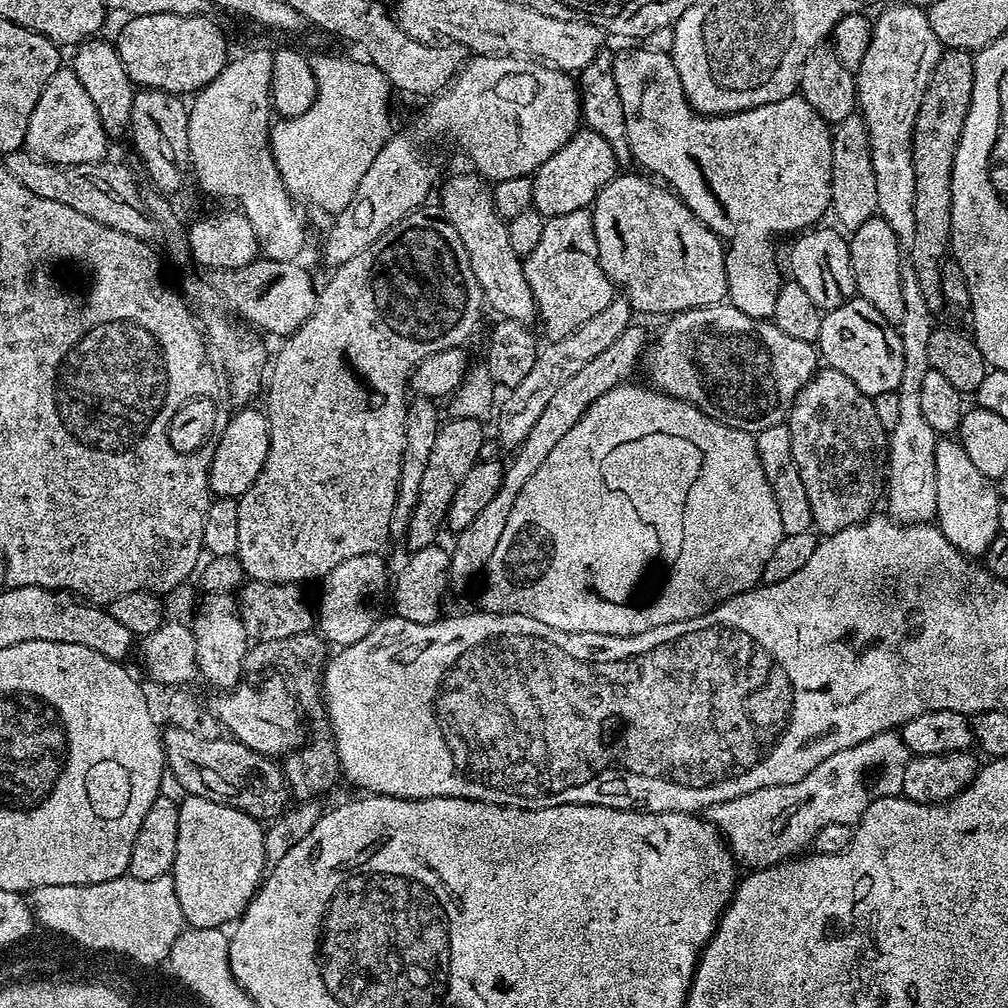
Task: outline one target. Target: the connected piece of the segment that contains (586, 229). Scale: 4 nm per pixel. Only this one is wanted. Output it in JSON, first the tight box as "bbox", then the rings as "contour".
{"bbox":[523,208,614,341],"contour":[[[588,208],[573,210],[570,214],[558,214],[545,219],[542,239],[538,241],[538,246],[534,254],[523,257],[524,273],[526,282],[530,282],[530,290],[534,294],[536,303],[536,314],[539,323],[544,323],[544,332],[548,335],[549,341],[566,338],[582,322],[590,322],[594,314],[599,314],[606,310],[606,306],[614,299],[614,285],[600,265],[598,256],[598,242],[594,238],[594,222],[592,213]]]}

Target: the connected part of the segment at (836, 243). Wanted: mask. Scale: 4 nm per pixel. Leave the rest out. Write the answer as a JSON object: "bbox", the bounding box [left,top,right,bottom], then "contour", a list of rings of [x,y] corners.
{"bbox":[790,226,857,310],"contour":[[[813,226],[807,230],[801,231],[799,235],[795,237],[796,240],[792,244],[792,273],[790,273],[791,279],[798,282],[798,286],[802,286],[802,290],[806,290],[806,294],[810,294],[810,298],[817,304],[822,310],[830,308],[837,308],[846,303],[847,300],[853,299],[857,295],[856,283],[854,282],[854,270],[850,266],[850,250],[848,249],[848,240],[846,239],[843,231],[837,230],[835,227],[824,228],[825,226]]]}

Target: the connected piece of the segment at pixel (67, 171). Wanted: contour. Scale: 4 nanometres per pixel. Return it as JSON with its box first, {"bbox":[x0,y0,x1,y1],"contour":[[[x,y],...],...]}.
{"bbox":[2,150,156,242],"contour":[[[27,150],[9,152],[2,160],[2,166],[6,171],[14,174],[14,178],[18,178],[18,182],[22,182],[22,186],[26,186],[26,190],[38,194],[38,198],[51,198],[54,202],[62,202],[62,206],[70,206],[73,210],[78,210],[78,214],[86,214],[86,218],[94,218],[94,222],[102,222],[102,226],[122,230],[122,234],[130,234],[145,242],[151,241],[156,232],[156,223],[149,218],[148,212],[144,208],[137,177],[132,177],[131,170],[124,164],[108,163],[70,164],[67,166],[52,164],[48,160],[37,158],[33,152]]]}

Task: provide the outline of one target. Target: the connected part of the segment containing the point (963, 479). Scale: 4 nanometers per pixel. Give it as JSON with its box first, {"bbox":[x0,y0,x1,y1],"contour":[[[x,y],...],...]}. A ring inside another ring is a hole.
{"bbox":[934,438,1001,557],"contour":[[[956,438],[937,439],[934,474],[938,494],[935,523],[940,532],[965,556],[983,557],[990,542],[994,542],[994,538],[1001,535],[998,526],[998,506],[1001,498],[996,492],[995,483],[974,467],[974,462],[970,462],[966,450],[962,450],[959,439]]]}

